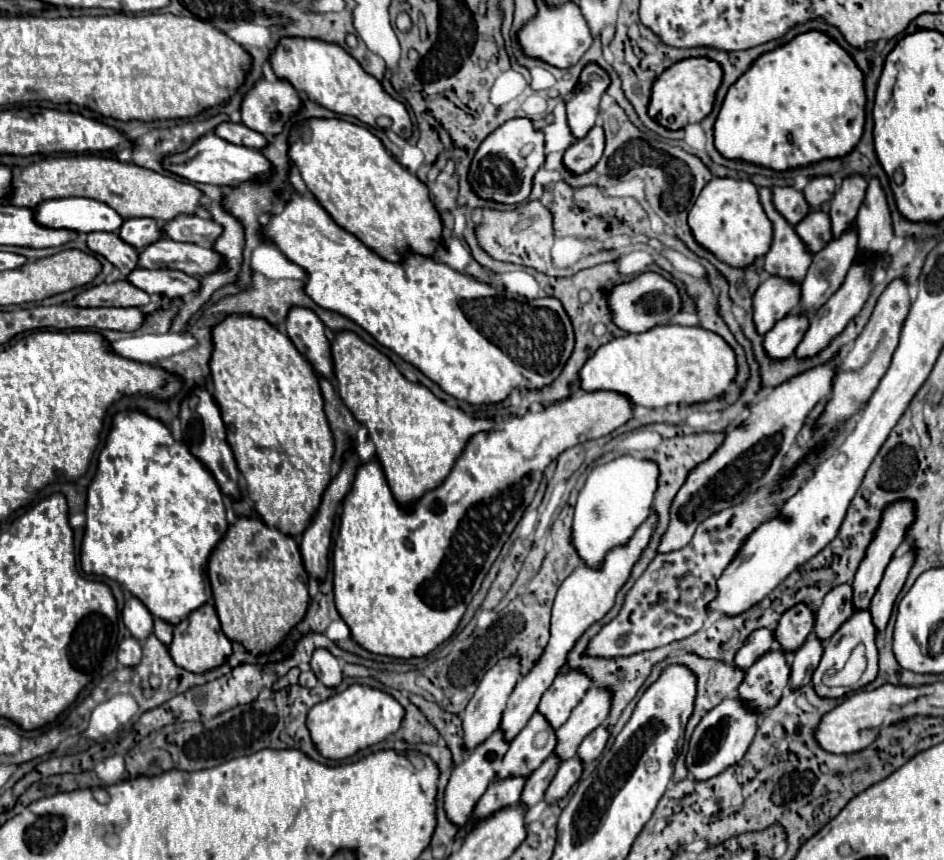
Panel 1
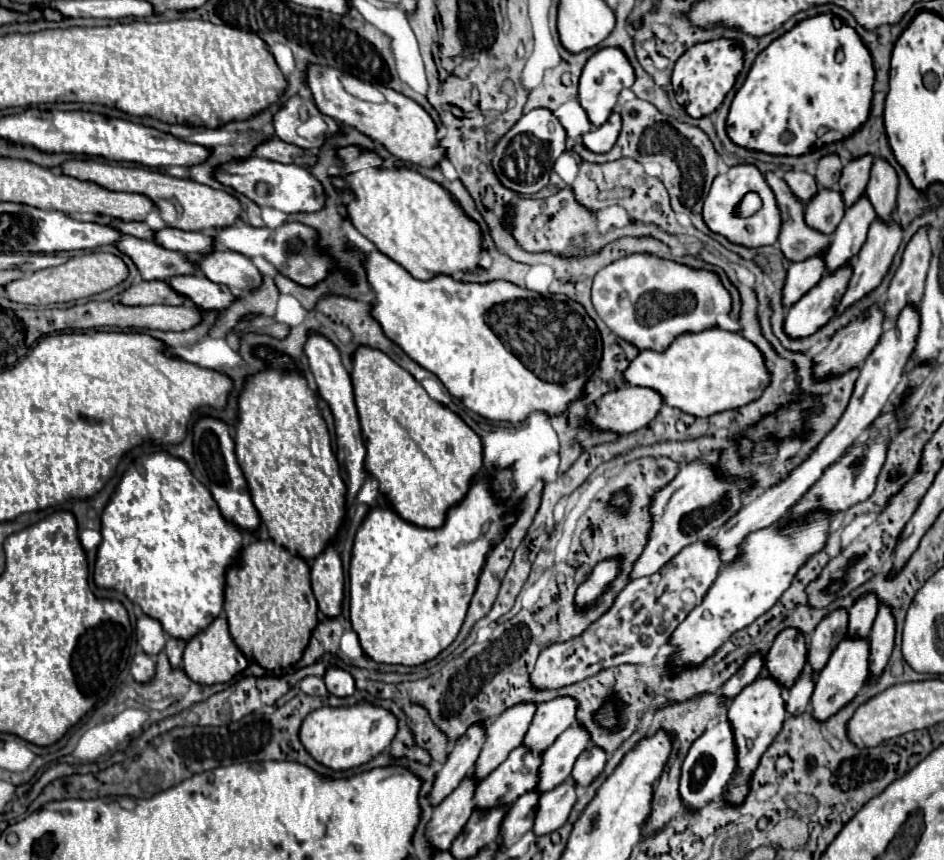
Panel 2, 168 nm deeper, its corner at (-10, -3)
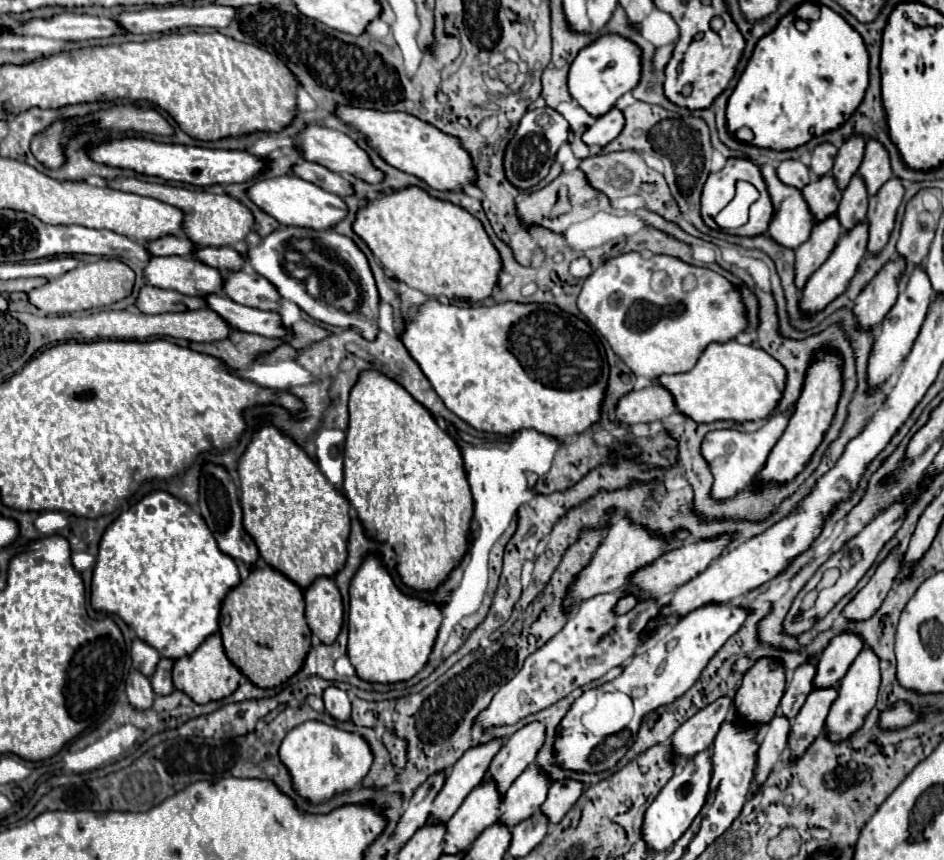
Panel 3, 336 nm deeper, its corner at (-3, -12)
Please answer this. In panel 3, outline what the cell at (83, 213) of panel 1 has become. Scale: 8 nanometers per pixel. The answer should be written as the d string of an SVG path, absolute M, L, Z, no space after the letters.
M166 235L160 239L154 239L146 245L150 255L188 255L192 253L194 245L188 237L184 235Z

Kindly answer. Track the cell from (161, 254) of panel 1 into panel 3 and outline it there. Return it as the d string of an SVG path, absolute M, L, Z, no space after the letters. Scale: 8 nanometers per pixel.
M242 269L226 271L222 275L222 291L240 305L248 305L264 311L274 311L280 299L278 291L268 279L260 277L254 271L246 273Z

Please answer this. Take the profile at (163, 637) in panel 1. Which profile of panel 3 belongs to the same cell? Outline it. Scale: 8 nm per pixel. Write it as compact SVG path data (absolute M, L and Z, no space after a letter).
M162 657L156 671L154 671L154 677L152 677L152 687L156 693L160 695L168 695L172 693L174 685L172 685L172 665L174 661L168 659L168 657Z

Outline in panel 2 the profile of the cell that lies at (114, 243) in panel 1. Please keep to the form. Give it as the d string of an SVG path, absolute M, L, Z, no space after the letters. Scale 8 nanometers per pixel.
M121 236L117 248L133 258L143 280L169 280L173 276L199 272L187 256L167 250L161 244L149 240L139 240L135 236Z

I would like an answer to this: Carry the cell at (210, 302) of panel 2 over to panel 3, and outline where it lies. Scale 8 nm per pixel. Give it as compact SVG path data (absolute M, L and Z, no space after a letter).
M218 293L206 295L206 305L234 329L258 333L270 339L280 339L284 335L290 335L290 329L282 327L280 315L274 311L252 309L252 307L234 303L232 299Z

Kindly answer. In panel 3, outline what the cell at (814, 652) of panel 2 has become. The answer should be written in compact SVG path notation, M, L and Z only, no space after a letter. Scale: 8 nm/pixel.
M806 661L806 663L796 667L792 679L788 681L786 693L784 693L782 701L780 701L782 713L788 719L794 719L798 715L800 707L804 705L808 693L812 691L812 677L816 677L816 663Z

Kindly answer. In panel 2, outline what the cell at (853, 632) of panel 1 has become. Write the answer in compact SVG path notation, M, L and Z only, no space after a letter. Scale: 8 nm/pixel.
M841 640L835 652L831 654L827 666L819 672L815 680L815 690L811 696L811 712L815 720L823 722L835 712L839 712L845 704L849 704L855 694L867 684L869 678L869 644L867 640Z

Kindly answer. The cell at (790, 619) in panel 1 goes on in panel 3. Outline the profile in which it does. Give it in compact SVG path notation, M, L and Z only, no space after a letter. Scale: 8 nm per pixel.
M762 657L744 675L742 687L736 691L736 713L748 723L766 723L774 717L776 707L786 689L786 669L782 661Z

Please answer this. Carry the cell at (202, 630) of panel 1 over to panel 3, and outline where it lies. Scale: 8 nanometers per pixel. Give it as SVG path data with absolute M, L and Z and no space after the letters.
M216 631L194 653L184 655L174 661L172 679L174 679L174 687L184 691L192 701L208 703L208 701L216 701L216 699L222 699L222 697L228 697L230 693L234 693L242 679L242 673L228 661L224 647L222 647L220 633Z

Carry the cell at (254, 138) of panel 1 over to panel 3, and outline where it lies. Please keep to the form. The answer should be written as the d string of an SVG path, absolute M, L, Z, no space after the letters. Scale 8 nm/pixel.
M300 161L296 165L292 165L292 175L304 179L304 181L310 181L330 193L336 193L340 197L344 195L350 195L352 193L352 187L350 187L350 181L346 181L342 175L338 173L332 173L330 169L318 165L318 163L310 163L310 161Z

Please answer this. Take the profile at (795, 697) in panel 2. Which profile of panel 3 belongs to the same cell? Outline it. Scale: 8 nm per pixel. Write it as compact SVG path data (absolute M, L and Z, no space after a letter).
M776 715L772 721L768 721L762 727L760 737L760 749L758 749L758 767L756 767L756 785L762 785L768 777L768 773L780 763L780 757L784 755L784 749L788 745L788 733L790 725L788 717Z

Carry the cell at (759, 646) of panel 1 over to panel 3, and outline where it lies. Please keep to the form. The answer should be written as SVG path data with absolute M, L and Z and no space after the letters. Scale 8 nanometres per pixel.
M720 697L720 701L714 701L712 705L706 705L704 709L700 709L672 735L670 741L676 757L692 757L708 749L716 739L720 723L732 717L734 711L736 707L732 697Z

